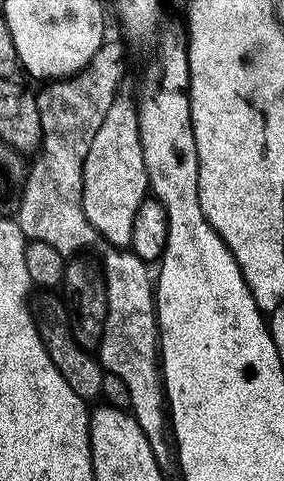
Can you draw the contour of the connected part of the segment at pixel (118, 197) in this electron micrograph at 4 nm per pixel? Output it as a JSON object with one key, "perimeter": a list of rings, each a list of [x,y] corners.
{"perimeter":[[[127,93],[120,94],[113,101],[113,109],[109,109],[105,116],[105,125],[101,125],[97,132],[93,149],[89,149],[89,161],[85,163],[83,208],[89,225],[93,225],[100,240],[120,249],[130,248],[137,209],[141,209],[151,189],[141,139],[139,109],[140,104],[136,100],[134,103]]]}

